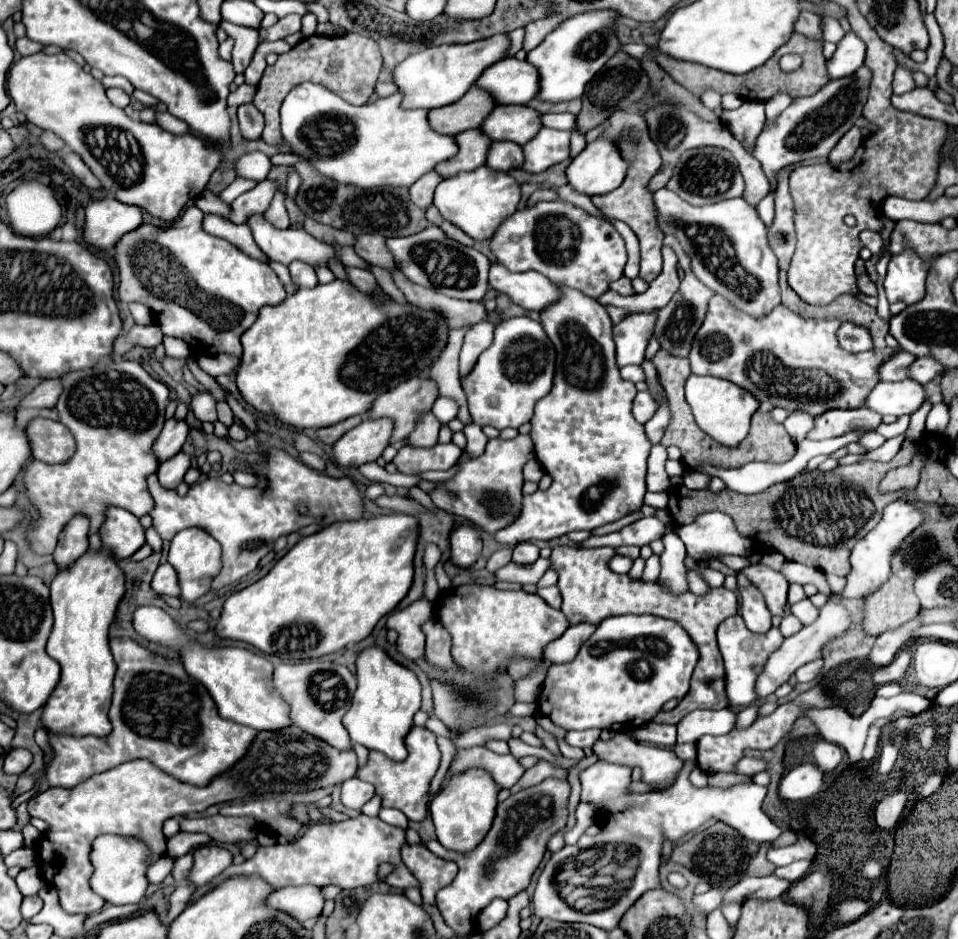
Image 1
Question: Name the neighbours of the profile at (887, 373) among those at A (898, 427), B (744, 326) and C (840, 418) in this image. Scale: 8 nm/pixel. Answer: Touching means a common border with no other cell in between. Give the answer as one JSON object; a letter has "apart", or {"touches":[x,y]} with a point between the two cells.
{"A":"apart","B":{"touches":[884,362]},"C":"apart"}

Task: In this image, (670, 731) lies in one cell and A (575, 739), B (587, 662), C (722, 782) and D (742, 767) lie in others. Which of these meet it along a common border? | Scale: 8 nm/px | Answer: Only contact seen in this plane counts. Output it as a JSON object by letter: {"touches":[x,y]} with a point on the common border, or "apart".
{"A":"apart","B":{"touches":[643,724]},"C":"apart","D":"apart"}

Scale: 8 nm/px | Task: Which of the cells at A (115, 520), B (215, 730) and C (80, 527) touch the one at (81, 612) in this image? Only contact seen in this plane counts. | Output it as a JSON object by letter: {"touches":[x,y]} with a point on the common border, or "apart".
{"A":{"touches":[109,553]},"B":{"touches":[109,706]},"C":{"touches":[74,561]}}

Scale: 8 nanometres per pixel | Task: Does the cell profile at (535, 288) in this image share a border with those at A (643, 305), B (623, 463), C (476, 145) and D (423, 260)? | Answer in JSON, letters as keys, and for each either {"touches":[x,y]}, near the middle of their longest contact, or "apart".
{"A":"apart","B":{"touches":[555,300]},"C":"apart","D":{"touches":[487,275]}}

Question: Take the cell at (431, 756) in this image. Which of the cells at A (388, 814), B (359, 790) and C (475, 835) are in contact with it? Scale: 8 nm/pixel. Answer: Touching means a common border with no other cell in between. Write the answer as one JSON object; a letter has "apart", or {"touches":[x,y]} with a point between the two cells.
{"A":{"touches":[398,810]},"B":{"touches":[368,782]},"C":{"touches":[427,805]}}

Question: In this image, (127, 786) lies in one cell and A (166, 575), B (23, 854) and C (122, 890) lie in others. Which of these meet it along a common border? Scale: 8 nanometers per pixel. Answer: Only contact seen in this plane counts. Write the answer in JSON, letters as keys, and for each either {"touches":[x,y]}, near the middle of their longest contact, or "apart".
{"A":"apart","B":{"touches":[36,856]},"C":{"touches":[92,861]}}

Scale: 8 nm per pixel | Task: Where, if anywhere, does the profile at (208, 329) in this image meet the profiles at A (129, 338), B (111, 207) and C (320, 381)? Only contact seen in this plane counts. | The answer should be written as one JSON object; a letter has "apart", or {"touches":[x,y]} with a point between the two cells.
{"A":{"touches":[160,328]},"B":{"touches":[124,235]},"C":{"touches":[254,321]}}

